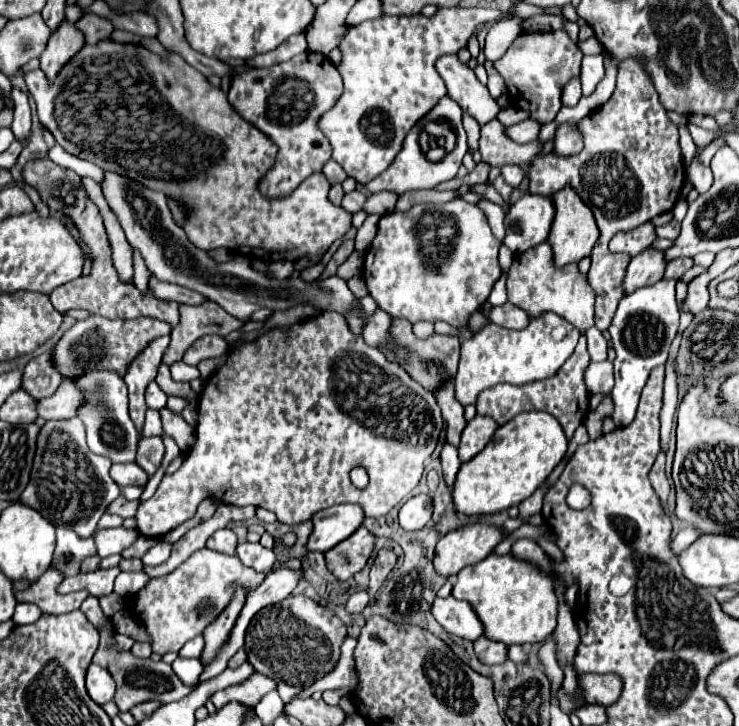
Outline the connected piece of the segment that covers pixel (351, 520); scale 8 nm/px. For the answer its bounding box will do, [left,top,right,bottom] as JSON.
[307,505,365,551]

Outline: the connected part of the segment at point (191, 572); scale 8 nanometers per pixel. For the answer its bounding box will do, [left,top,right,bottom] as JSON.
[129,549,265,655]

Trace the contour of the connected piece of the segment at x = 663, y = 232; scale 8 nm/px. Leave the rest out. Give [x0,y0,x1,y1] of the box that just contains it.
[656,219,680,241]

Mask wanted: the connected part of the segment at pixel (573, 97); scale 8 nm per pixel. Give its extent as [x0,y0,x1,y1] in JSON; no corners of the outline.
[561,77,581,107]

